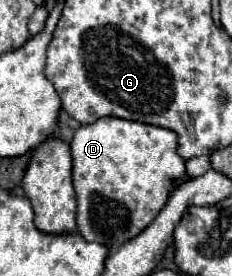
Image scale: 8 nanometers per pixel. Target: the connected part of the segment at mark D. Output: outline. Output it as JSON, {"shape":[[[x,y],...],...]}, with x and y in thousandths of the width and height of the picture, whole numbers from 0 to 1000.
{"shape":[[[435,424],[392,453],[349,453],[315,489],[306,562],[315,678],[332,699],[332,830],[366,873],[418,873],[470,909],[591,859],[685,779],[763,649],[797,627],[797,583],[763,562],[754,475],[513,424]]]}

